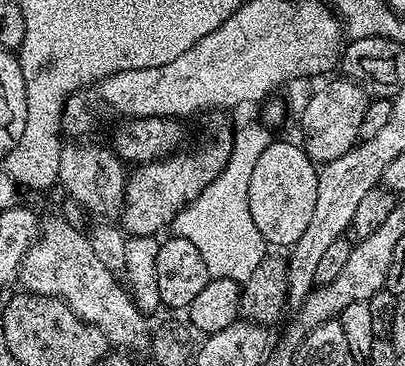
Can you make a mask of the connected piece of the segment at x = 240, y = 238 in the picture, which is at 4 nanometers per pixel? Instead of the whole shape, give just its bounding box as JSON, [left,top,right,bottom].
[174,122,272,281]

